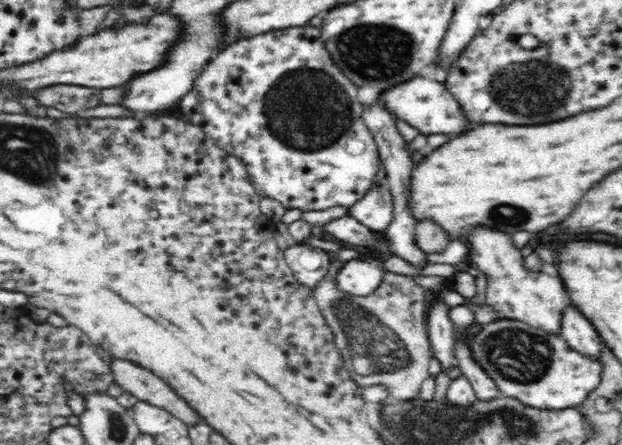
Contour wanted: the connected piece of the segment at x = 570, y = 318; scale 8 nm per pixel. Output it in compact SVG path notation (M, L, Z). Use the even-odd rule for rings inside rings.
M572 304L563 309L561 315L560 335L567 344L586 355L599 359L604 342L597 333L594 325Z

